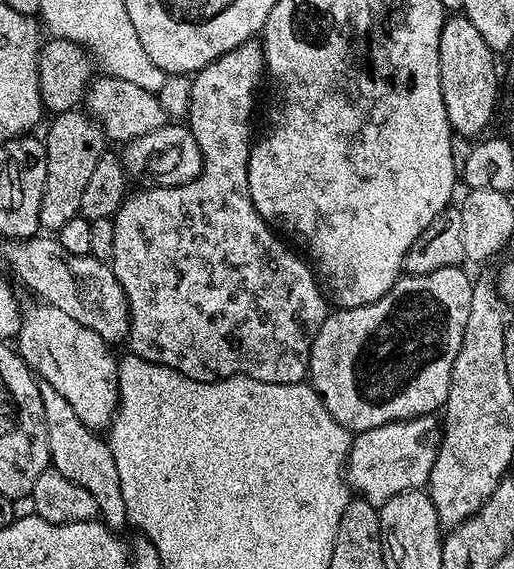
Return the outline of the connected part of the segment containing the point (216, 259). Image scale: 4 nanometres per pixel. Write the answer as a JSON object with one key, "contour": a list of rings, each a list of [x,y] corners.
{"contour":[[[257,40],[246,41],[240,47],[228,51],[219,61],[213,61],[193,74],[190,82],[190,112],[188,128],[202,152],[202,173],[183,185],[156,185],[142,187],[139,193],[131,192],[114,214],[116,247],[112,268],[130,308],[130,336],[128,345],[133,352],[146,361],[175,369],[193,381],[220,381],[223,377],[247,377],[260,379],[260,383],[280,383],[281,385],[300,385],[307,380],[310,368],[310,348],[328,316],[327,298],[324,296],[314,270],[305,256],[297,257],[276,234],[271,226],[263,221],[252,203],[248,191],[248,159],[250,158],[250,116],[254,113],[254,92],[264,81],[264,62],[262,47]]]}

